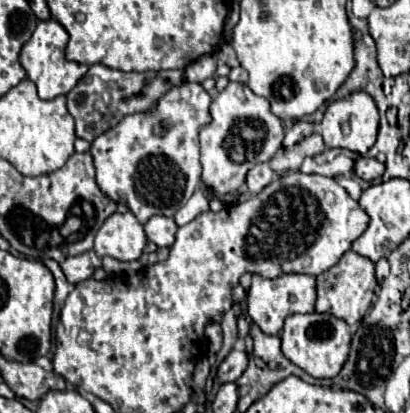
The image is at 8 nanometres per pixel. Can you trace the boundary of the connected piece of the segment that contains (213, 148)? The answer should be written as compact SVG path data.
M229 82L227 88L213 98L209 114L211 114L211 122L199 130L201 166L203 166L201 180L205 184L209 184L215 194L231 194L241 188L241 184L245 182L247 170L251 166L255 166L259 162L269 162L271 156L279 150L279 146L283 144L283 134L285 134L283 122L281 122L281 118L271 114L269 102L265 98L255 96L247 84L239 84L239 82Z

